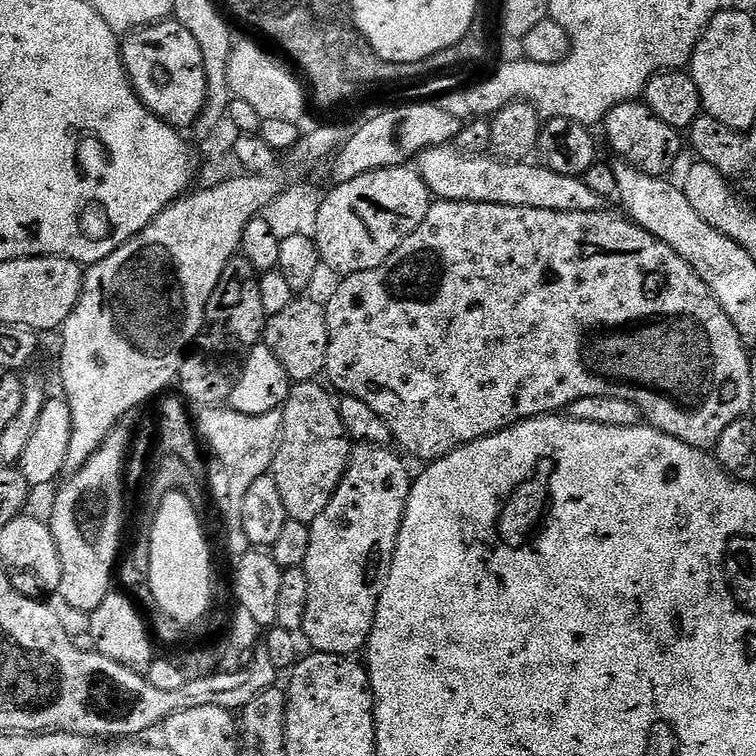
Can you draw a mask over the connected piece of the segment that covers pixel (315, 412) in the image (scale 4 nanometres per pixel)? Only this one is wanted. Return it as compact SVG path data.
M316 382L293 383L288 401L282 409L284 429L280 431L280 445L276 447L276 457L272 459L270 469L270 475L278 486L278 494L282 494L282 506L286 506L288 518L309 526L316 521L318 514L322 514L322 510L326 510L326 506L330 506L344 471L348 469L348 460L354 447L348 431L344 429L337 403L328 397L329 389L319 388L318 385Z

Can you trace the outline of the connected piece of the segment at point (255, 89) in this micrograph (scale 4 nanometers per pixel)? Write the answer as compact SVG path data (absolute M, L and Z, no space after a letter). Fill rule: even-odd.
M237 39L228 59L231 95L254 106L254 110L265 120L285 120L291 124L303 121L306 88L299 79L296 81L288 73L289 65L284 64L279 64L266 49L259 48L254 41Z

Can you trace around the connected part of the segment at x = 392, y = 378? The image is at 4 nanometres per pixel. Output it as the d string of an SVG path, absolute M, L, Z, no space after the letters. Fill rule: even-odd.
M436 200L428 207L428 217L422 222L422 226L418 226L418 230L414 230L414 234L410 234L410 238L406 238L406 242L402 242L402 246L398 246L398 250L394 250L394 254L390 254L390 258L386 258L386 262L382 262L382 266L378 266L374 270L362 270L353 276L343 277L339 281L340 285L337 286L336 293L329 300L326 300L326 311L328 313L328 353L326 354L324 366L326 377L328 376L329 380L327 383L333 389L336 387L337 393L358 398L358 402L366 402L366 406L370 406L370 410L374 410L374 414L378 414L381 420L387 424L389 433L393 437L396 435L397 442L410 455L417 456L418 459L424 460L423 462L438 460L448 452L453 452L455 448L461 448L463 444L469 444L478 438L486 438L490 434L500 432L512 424L521 424L523 420L533 420L536 416L550 416L559 413L561 410L567 409L569 404L578 402L578 398L594 398L595 396L613 396L614 398L632 400L651 417L651 427L662 430L666 434L670 434L674 438L678 438L695 448L711 449L715 445L717 438L722 434L722 430L726 430L726 426L730 426L730 422L745 419L751 413L748 411L752 408L752 388L754 388L754 382L750 378L750 366L753 361L748 357L747 350L744 349L747 348L746 341L738 334L734 322L730 322L730 318L724 313L722 306L716 301L714 294L706 286L706 282L702 282L702 278L698 278L696 271L674 249L666 246L666 242L654 238L654 234L650 234L646 230L639 228L636 224L633 224L631 220L623 215L620 216L615 216L611 210L603 212L555 212L554 210L538 210L537 208L527 208L526 206L502 206L501 204L475 204L474 202L458 202L457 200ZM668 396L680 407L680 412L684 416L672 416L671 410L668 409Z

